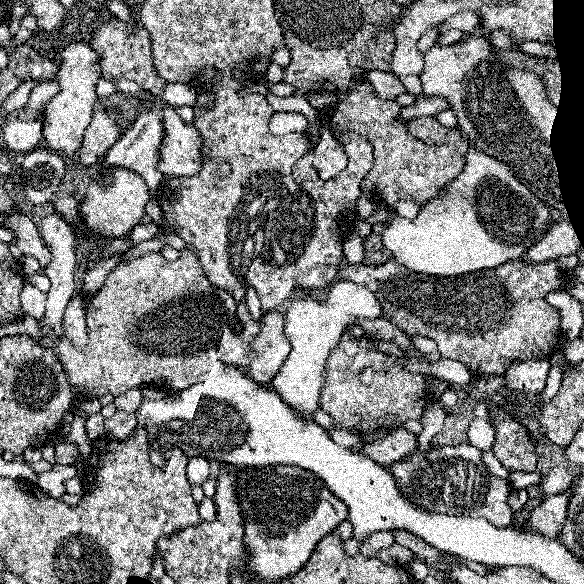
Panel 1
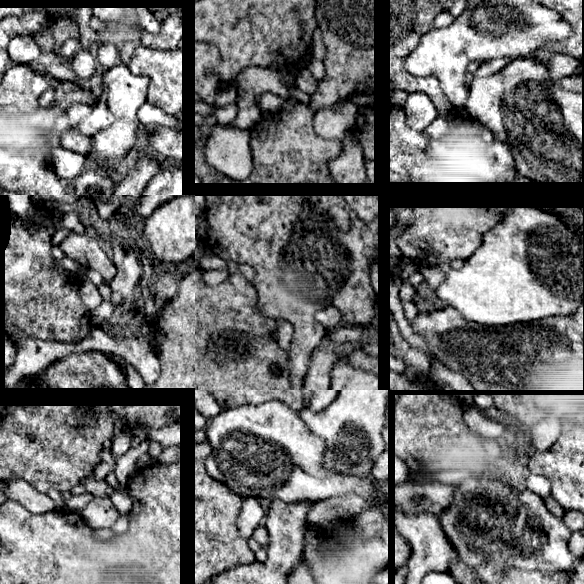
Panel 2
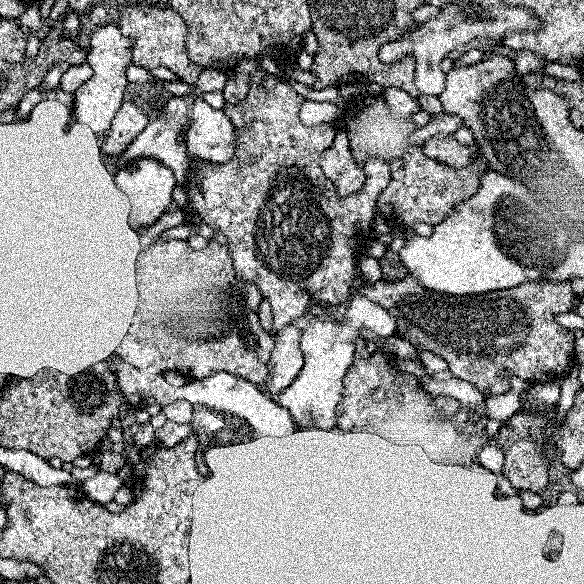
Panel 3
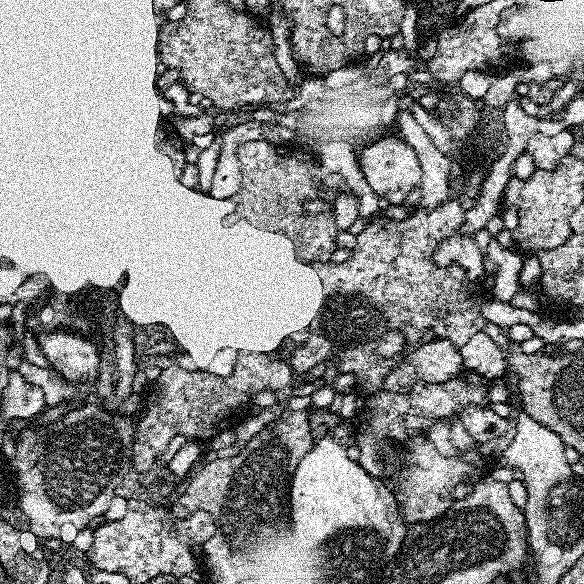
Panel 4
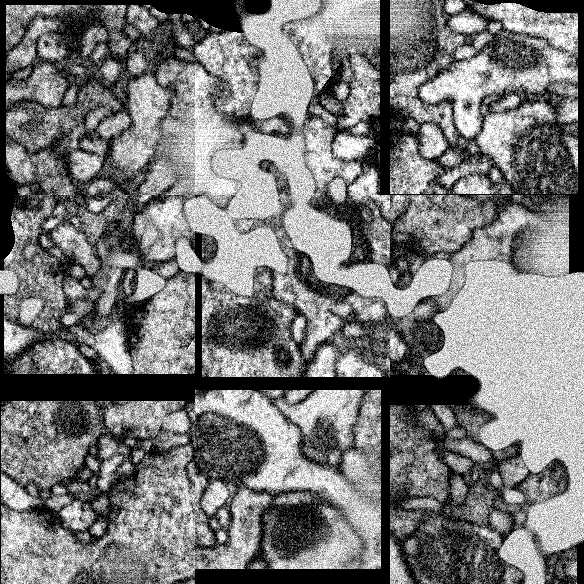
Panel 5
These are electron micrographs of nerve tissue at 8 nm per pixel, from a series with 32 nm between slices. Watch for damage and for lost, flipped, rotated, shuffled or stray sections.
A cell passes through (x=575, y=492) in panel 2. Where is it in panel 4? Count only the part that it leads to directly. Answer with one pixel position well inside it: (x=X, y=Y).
(x=145, y=543)

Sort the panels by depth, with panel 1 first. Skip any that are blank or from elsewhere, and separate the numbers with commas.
1, 3, 5, 2, 4

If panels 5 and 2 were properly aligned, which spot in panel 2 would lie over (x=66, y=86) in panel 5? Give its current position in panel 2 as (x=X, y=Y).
(x=41, y=86)

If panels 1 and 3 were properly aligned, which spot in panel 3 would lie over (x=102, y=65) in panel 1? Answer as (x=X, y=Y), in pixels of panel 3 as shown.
(x=133, y=50)

